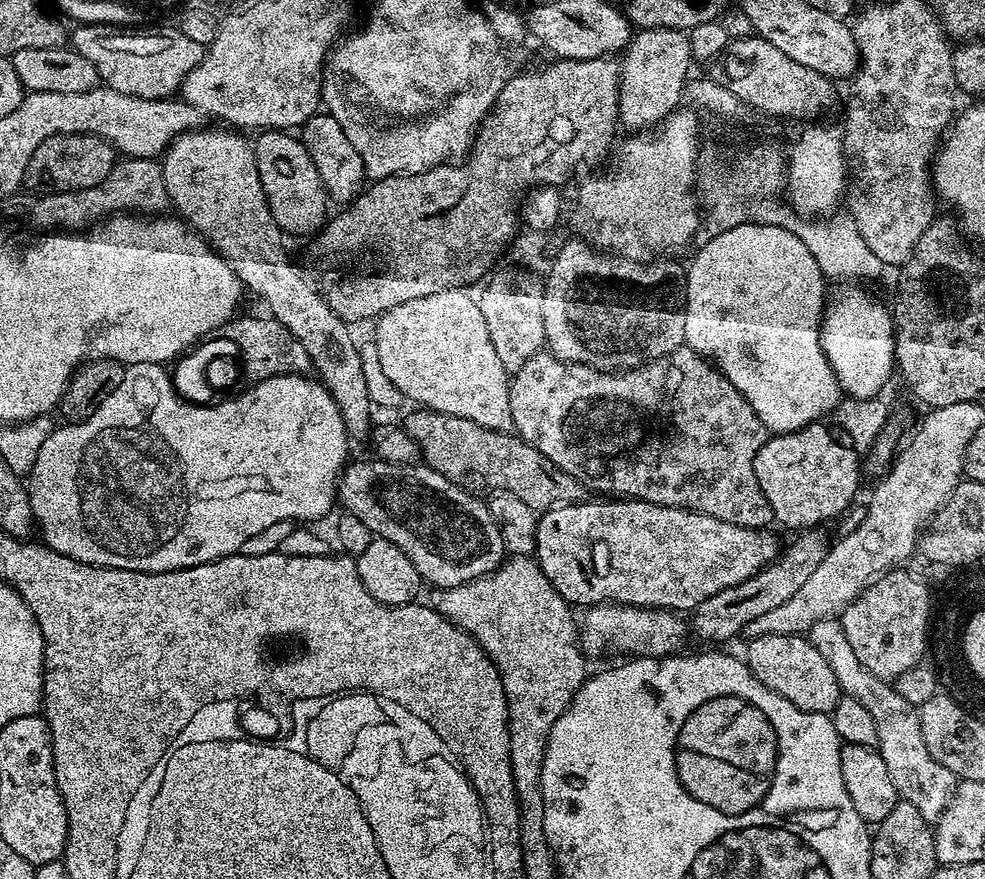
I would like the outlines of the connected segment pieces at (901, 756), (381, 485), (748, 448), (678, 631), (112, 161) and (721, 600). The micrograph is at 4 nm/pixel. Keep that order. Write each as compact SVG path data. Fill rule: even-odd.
M826 619L816 622L806 633L806 638L826 658L830 670L838 678L840 690L844 696L853 696L866 710L870 710L870 718L878 726L878 751L882 762L886 762L886 770L890 770L890 778L896 787L896 795L901 800L910 802L926 818L926 822L935 825L946 806L952 801L952 793L958 787L958 777L934 759L927 749L920 725L920 713L902 694L897 692L889 681L880 680L862 662L858 662L858 654L854 654L844 627L839 619Z
M375 459L360 460L357 464L349 463L343 469L342 475L338 480L338 500L339 503L344 503L343 506L347 511L353 512L358 518L362 518L362 522L366 522L366 526L370 526L373 537L381 540L389 540L394 542L394 546L398 546L410 558L410 562L414 562L414 566L418 570L421 581L432 583L436 588L453 588L459 584L465 584L471 580L482 578L487 572L493 572L494 569L499 568L506 559L506 549L504 547L504 539L500 533L500 525L497 524L495 518L490 514L487 503L482 499L477 498L473 493L459 488L454 482L450 482L442 474L438 474L427 466L421 466L419 463L415 464L386 464L377 462Z
M687 346L674 350L673 352L665 352L663 354L656 356L657 360L652 360L649 364L641 363L639 366L633 366L627 370L621 371L600 371L596 368L592 368L587 362L569 362L567 360L559 360L557 356L553 356L551 352L547 350L541 350L538 354L534 354L534 358L530 358L527 362L524 363L516 373L511 377L510 387L508 393L510 394L510 410L512 411L512 423L514 425L515 431L519 435L524 437L524 440L528 444L534 445L536 449L542 454L546 454L546 458L550 458L550 462L554 462L562 470L569 472L571 476L577 478L587 477L587 472L593 472L596 476L605 476L606 479L612 483L613 493L623 494L628 498L635 498L637 500L645 500L651 504L662 504L665 508L686 508L694 512L701 512L707 516L713 516L718 518L722 522L730 522L731 524L737 524L743 528L754 528L757 530L764 530L769 527L768 523L773 523L774 517L772 514L772 507L770 502L766 498L766 494L762 490L762 486L758 482L756 477L756 455L760 449L760 445L764 443L766 439L765 429L762 427L758 414L750 406L750 402L746 402L746 398L741 394L735 386L729 382L724 376L723 372L719 368L713 366L705 357L701 356L699 352L696 352L692 348Z
M593 605L578 624L578 639L580 647L589 657L598 656L607 649L628 652L630 656L655 656L663 658L668 655L679 653L686 640L686 630L688 634L688 624L679 617L679 613L671 609L663 608L639 608L636 605Z
M58 132L46 138L28 163L27 175L40 184L49 184L49 189L61 192L84 192L98 186L112 173L118 163L118 153L109 140L93 132Z
M809 529L801 531L798 538L762 571L747 579L746 582L738 583L736 586L727 587L726 590L719 591L714 597L708 598L694 610L694 624L692 620L692 630L704 640L722 642L740 634L752 620L762 616L765 612L773 610L777 606L782 606L786 600L793 598L794 594L803 587L804 581L810 578L812 572L818 568L819 564L826 558L832 550L833 543L825 540L820 545L818 551L806 546L806 542L811 540ZM788 564L792 564L793 570L800 574L797 580L788 580Z

